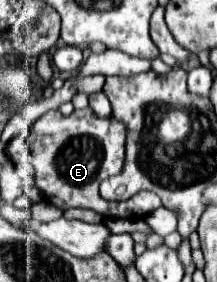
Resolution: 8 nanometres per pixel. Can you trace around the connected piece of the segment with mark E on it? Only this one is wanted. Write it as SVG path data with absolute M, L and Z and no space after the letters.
M90 107L76 109L64 117L58 109L44 113L30 131L32 165L36 169L36 185L46 201L60 209L86 207L104 217L140 219L162 205L160 197L152 191L140 191L126 201L106 201L100 197L98 187L106 177L120 173L124 165L126 129L124 123L112 117L98 117Z

